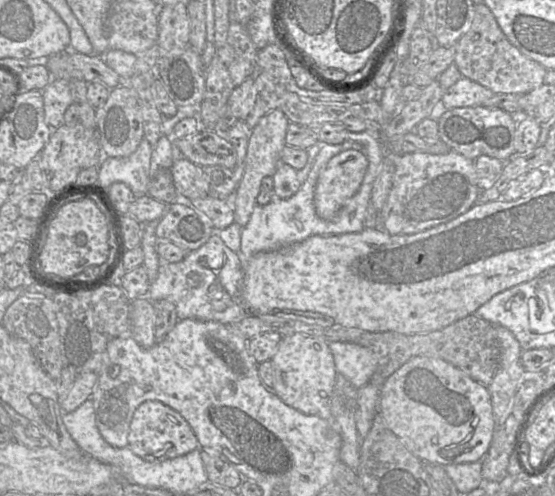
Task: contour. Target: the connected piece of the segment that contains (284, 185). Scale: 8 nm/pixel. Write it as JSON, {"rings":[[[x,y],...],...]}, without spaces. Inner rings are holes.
{"rings":[[[317,142],[315,145],[307,149],[308,161],[302,169],[296,169],[282,161],[279,161],[276,171],[272,175],[274,182],[275,196],[287,199],[293,196],[305,182],[310,170],[313,167],[316,156],[318,155],[322,143]]]}

